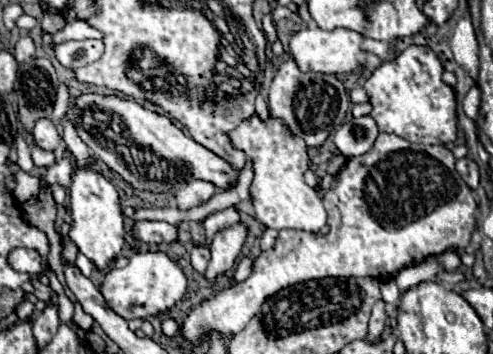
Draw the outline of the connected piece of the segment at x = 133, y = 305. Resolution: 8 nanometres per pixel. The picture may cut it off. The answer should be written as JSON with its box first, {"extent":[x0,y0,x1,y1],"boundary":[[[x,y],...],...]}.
{"extent":[100,251,188,321],"boundary":[[[136,251],[124,269],[112,269],[106,273],[100,291],[108,307],[130,321],[148,319],[170,311],[186,295],[186,285],[188,281],[184,271],[164,251]]]}

